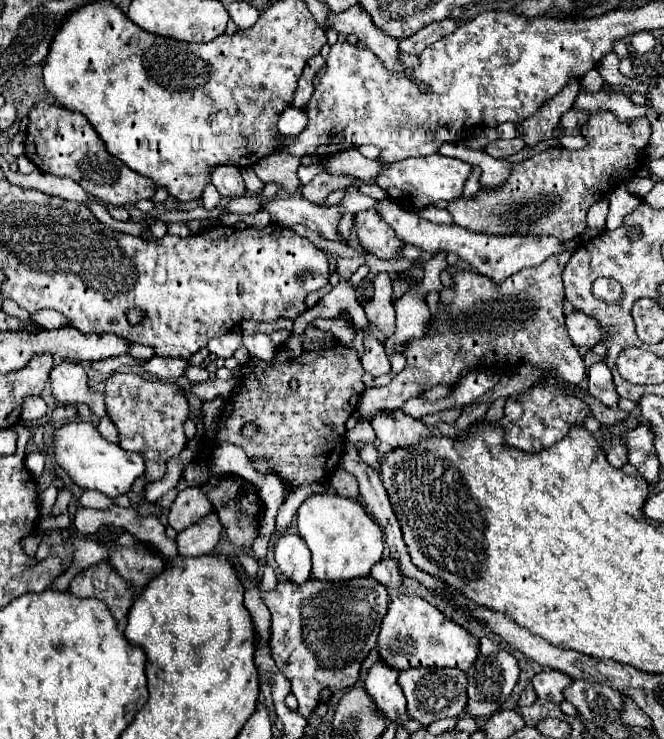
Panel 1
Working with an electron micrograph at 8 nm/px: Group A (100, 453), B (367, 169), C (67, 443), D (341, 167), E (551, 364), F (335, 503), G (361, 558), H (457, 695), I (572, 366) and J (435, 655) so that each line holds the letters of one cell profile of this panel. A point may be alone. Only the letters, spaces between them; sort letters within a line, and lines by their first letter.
A C
B D
E I
F G
H
J

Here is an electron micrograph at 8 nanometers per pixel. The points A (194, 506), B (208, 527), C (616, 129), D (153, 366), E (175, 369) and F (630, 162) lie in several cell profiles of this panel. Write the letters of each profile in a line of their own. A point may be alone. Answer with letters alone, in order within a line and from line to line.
A
B
C F
D E

